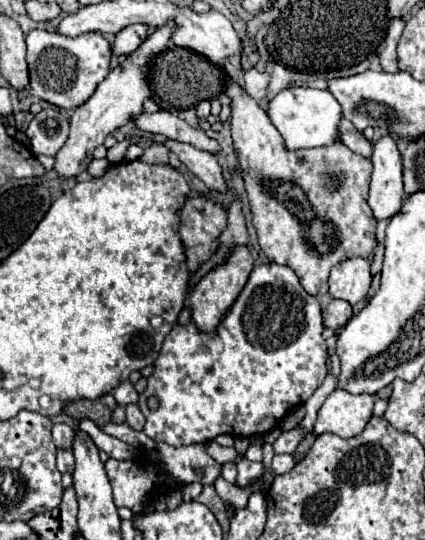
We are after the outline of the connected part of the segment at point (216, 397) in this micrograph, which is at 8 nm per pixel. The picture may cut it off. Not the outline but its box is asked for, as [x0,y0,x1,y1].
[139,263,327,447]

